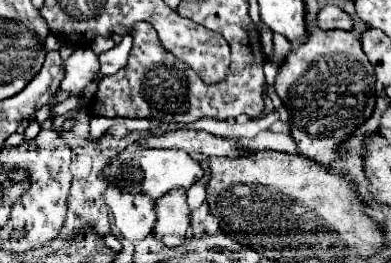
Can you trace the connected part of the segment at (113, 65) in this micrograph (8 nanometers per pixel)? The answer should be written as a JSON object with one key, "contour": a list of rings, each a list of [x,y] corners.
{"contour":[[[124,36],[120,44],[116,44],[112,50],[108,52],[102,52],[98,56],[98,62],[100,62],[100,70],[98,74],[94,76],[94,80],[102,78],[102,76],[110,76],[110,74],[116,74],[120,68],[126,66],[128,62],[128,54],[130,54],[130,48],[132,48],[132,36]]]}

